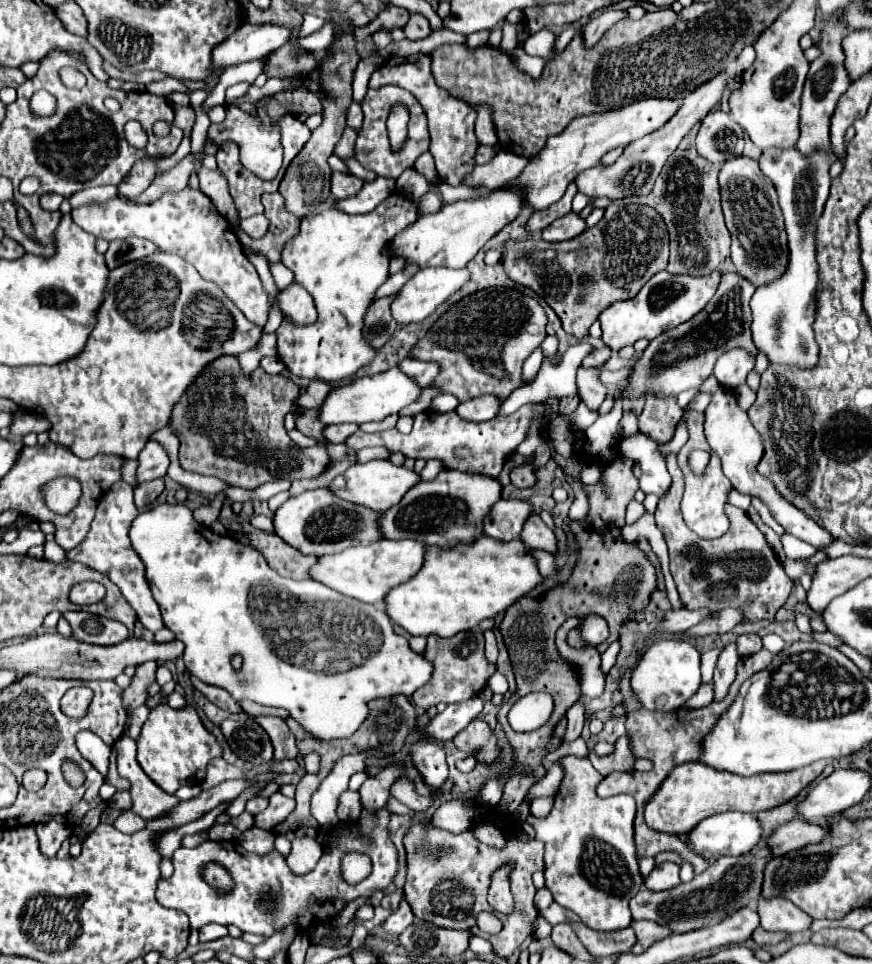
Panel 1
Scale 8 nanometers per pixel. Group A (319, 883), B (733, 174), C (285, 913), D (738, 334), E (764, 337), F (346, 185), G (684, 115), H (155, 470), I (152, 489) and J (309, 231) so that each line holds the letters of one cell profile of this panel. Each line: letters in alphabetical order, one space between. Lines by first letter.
A C
B
D
E
F
G
H
I
J

